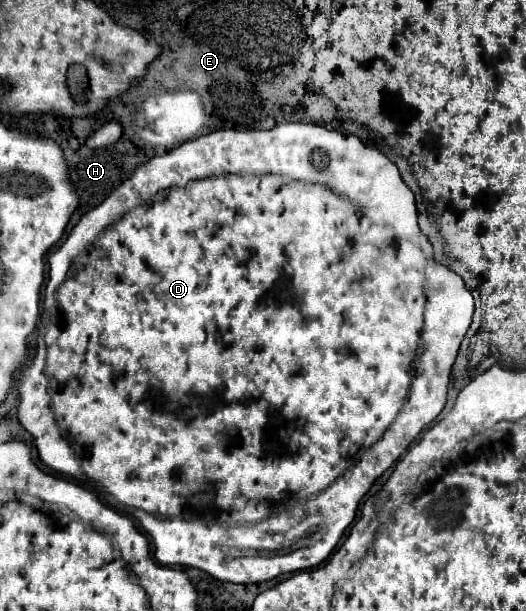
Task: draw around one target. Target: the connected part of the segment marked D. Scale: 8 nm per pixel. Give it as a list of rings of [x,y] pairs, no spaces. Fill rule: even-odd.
[[[316,98],[316,108],[318,108],[318,112],[320,112],[320,122],[289,122],[289,123],[281,123],[276,126],[276,128],[272,128],[272,130],[236,130],[236,128],[221,128],[216,130],[216,132],[210,132],[210,134],[206,134],[206,136],[200,136],[200,138],[196,138],[196,140],[188,140],[188,142],[184,142],[184,144],[180,144],[178,148],[174,148],[174,150],[170,150],[170,152],[166,152],[164,156],[154,156],[152,160],[148,160],[148,162],[144,162],[144,164],[140,164],[140,166],[136,166],[136,170],[132,172],[132,176],[128,178],[128,180],[124,180],[102,204],[98,204],[96,208],[92,208],[90,212],[86,212],[86,214],[82,214],[82,218],[78,220],[78,224],[70,230],[70,234],[68,234],[68,238],[56,248],[56,250],[52,250],[50,252],[50,256],[48,256],[48,282],[46,282],[46,288],[44,288],[44,299],[43,299],[43,314],[40,317],[40,323],[37,328],[36,337],[36,350],[34,350],[34,356],[32,356],[32,360],[28,362],[28,364],[24,364],[22,366],[22,370],[20,370],[20,376],[18,376],[18,382],[16,382],[16,388],[18,388],[18,396],[20,396],[20,404],[18,404],[18,420],[20,420],[20,424],[34,436],[34,440],[36,440],[36,448],[38,448],[38,456],[40,456],[40,460],[50,468],[50,470],[54,470],[54,472],[60,472],[60,474],[64,474],[64,476],[70,476],[70,478],[84,478],[84,474],[90,478],[90,480],[94,480],[94,482],[98,482],[102,488],[106,488],[110,494],[116,494],[116,498],[122,502],[122,504],[126,504],[126,506],[132,506],[130,510],[128,510],[128,514],[132,514],[136,520],[138,520],[138,524],[140,524],[140,528],[144,530],[144,532],[148,532],[150,534],[150,538],[152,538],[152,544],[154,544],[154,556],[156,556],[156,560],[160,562],[160,564],[164,564],[164,566],[190,566],[190,568],[198,568],[198,570],[202,570],[202,572],[206,572],[206,574],[210,574],[212,578],[216,578],[216,580],[220,580],[220,582],[232,582],[232,584],[252,584],[252,582],[264,582],[264,580],[272,580],[272,578],[276,578],[276,576],[282,576],[282,574],[292,574],[292,572],[300,572],[300,570],[308,570],[308,568],[316,568],[318,564],[322,564],[330,554],[332,554],[332,550],[336,548],[336,544],[338,544],[338,540],[342,538],[342,534],[344,534],[344,530],[352,524],[352,520],[356,518],[356,510],[358,510],[358,502],[362,500],[362,496],[370,490],[370,486],[374,484],[374,480],[376,478],[380,478],[406,450],[408,450],[408,446],[418,438],[418,434],[442,412],[442,408],[444,408],[444,404],[446,404],[446,392],[448,392],[448,382],[450,382],[450,370],[452,370],[452,364],[454,364],[454,360],[456,360],[456,354],[458,354],[458,348],[460,348],[460,342],[462,342],[462,338],[464,338],[464,334],[466,334],[466,330],[470,328],[470,324],[472,324],[472,314],[474,314],[474,298],[472,298],[472,294],[470,294],[470,290],[468,290],[468,286],[464,284],[464,280],[456,274],[456,272],[452,272],[450,268],[446,268],[446,266],[442,266],[442,264],[438,264],[438,262],[434,262],[434,260],[430,260],[430,264],[426,266],[426,258],[424,258],[424,254],[426,256],[432,256],[432,244],[428,242],[428,238],[420,232],[420,228],[418,228],[418,220],[416,220],[416,204],[414,204],[414,194],[412,194],[412,190],[404,184],[404,180],[402,180],[402,176],[400,176],[400,172],[398,172],[398,168],[396,168],[396,164],[394,162],[390,162],[380,150],[376,150],[374,146],[368,146],[368,144],[364,144],[359,137],[363,140],[373,142],[373,139],[370,135],[369,130],[362,126],[362,124],[358,124],[358,122],[354,122],[354,120],[346,120],[344,124],[340,124],[340,128],[338,130],[332,130],[334,128],[334,122],[340,122],[338,120],[338,116],[336,116],[336,108],[330,108],[330,106],[322,106],[320,108],[320,104],[318,104],[318,98]],[[414,236],[418,236],[418,240],[420,240],[420,246],[418,244],[412,244],[410,240],[414,240]],[[96,238],[96,244],[94,244],[94,248],[96,250],[92,250],[90,252],[90,260],[86,262],[86,266],[82,266],[82,268],[74,268],[72,272],[70,272],[70,266],[72,266],[72,260],[82,252],[82,250],[86,250],[90,244],[92,244],[92,240]],[[250,260],[252,262],[256,262],[258,266],[256,268],[250,268]],[[298,272],[302,272],[306,278],[302,278],[302,294],[300,294],[300,290],[296,290],[296,280],[294,280],[294,276],[298,274]],[[96,362],[108,362],[110,366],[108,366],[108,374],[106,374],[106,370],[102,370],[100,366],[96,366]],[[312,494],[318,494],[314,500],[310,500],[310,502],[306,502],[306,504],[298,504],[294,510],[290,510],[290,512],[286,512],[286,514],[282,514],[282,516],[278,516],[278,518],[270,518],[274,512],[278,512],[278,508],[280,506],[284,506],[284,504],[288,504],[288,502],[298,502],[298,500],[306,500],[306,498],[310,498]],[[178,516],[182,516],[182,518],[198,518],[198,520],[202,520],[202,522],[216,522],[216,524],[228,524],[228,526],[234,526],[234,528],[224,528],[222,526],[222,532],[224,532],[224,536],[228,538],[228,546],[232,546],[234,550],[242,550],[242,558],[230,558],[230,560],[226,560],[226,556],[224,556],[224,552],[222,552],[222,548],[218,546],[218,542],[216,542],[216,538],[214,538],[214,532],[212,532],[212,528],[208,528],[208,526],[204,526],[204,524],[200,524],[200,522],[190,522],[190,520],[168,520],[168,518],[178,518]],[[308,526],[310,528],[314,528],[316,526],[316,530],[314,530],[314,544],[312,546],[308,546]]]

